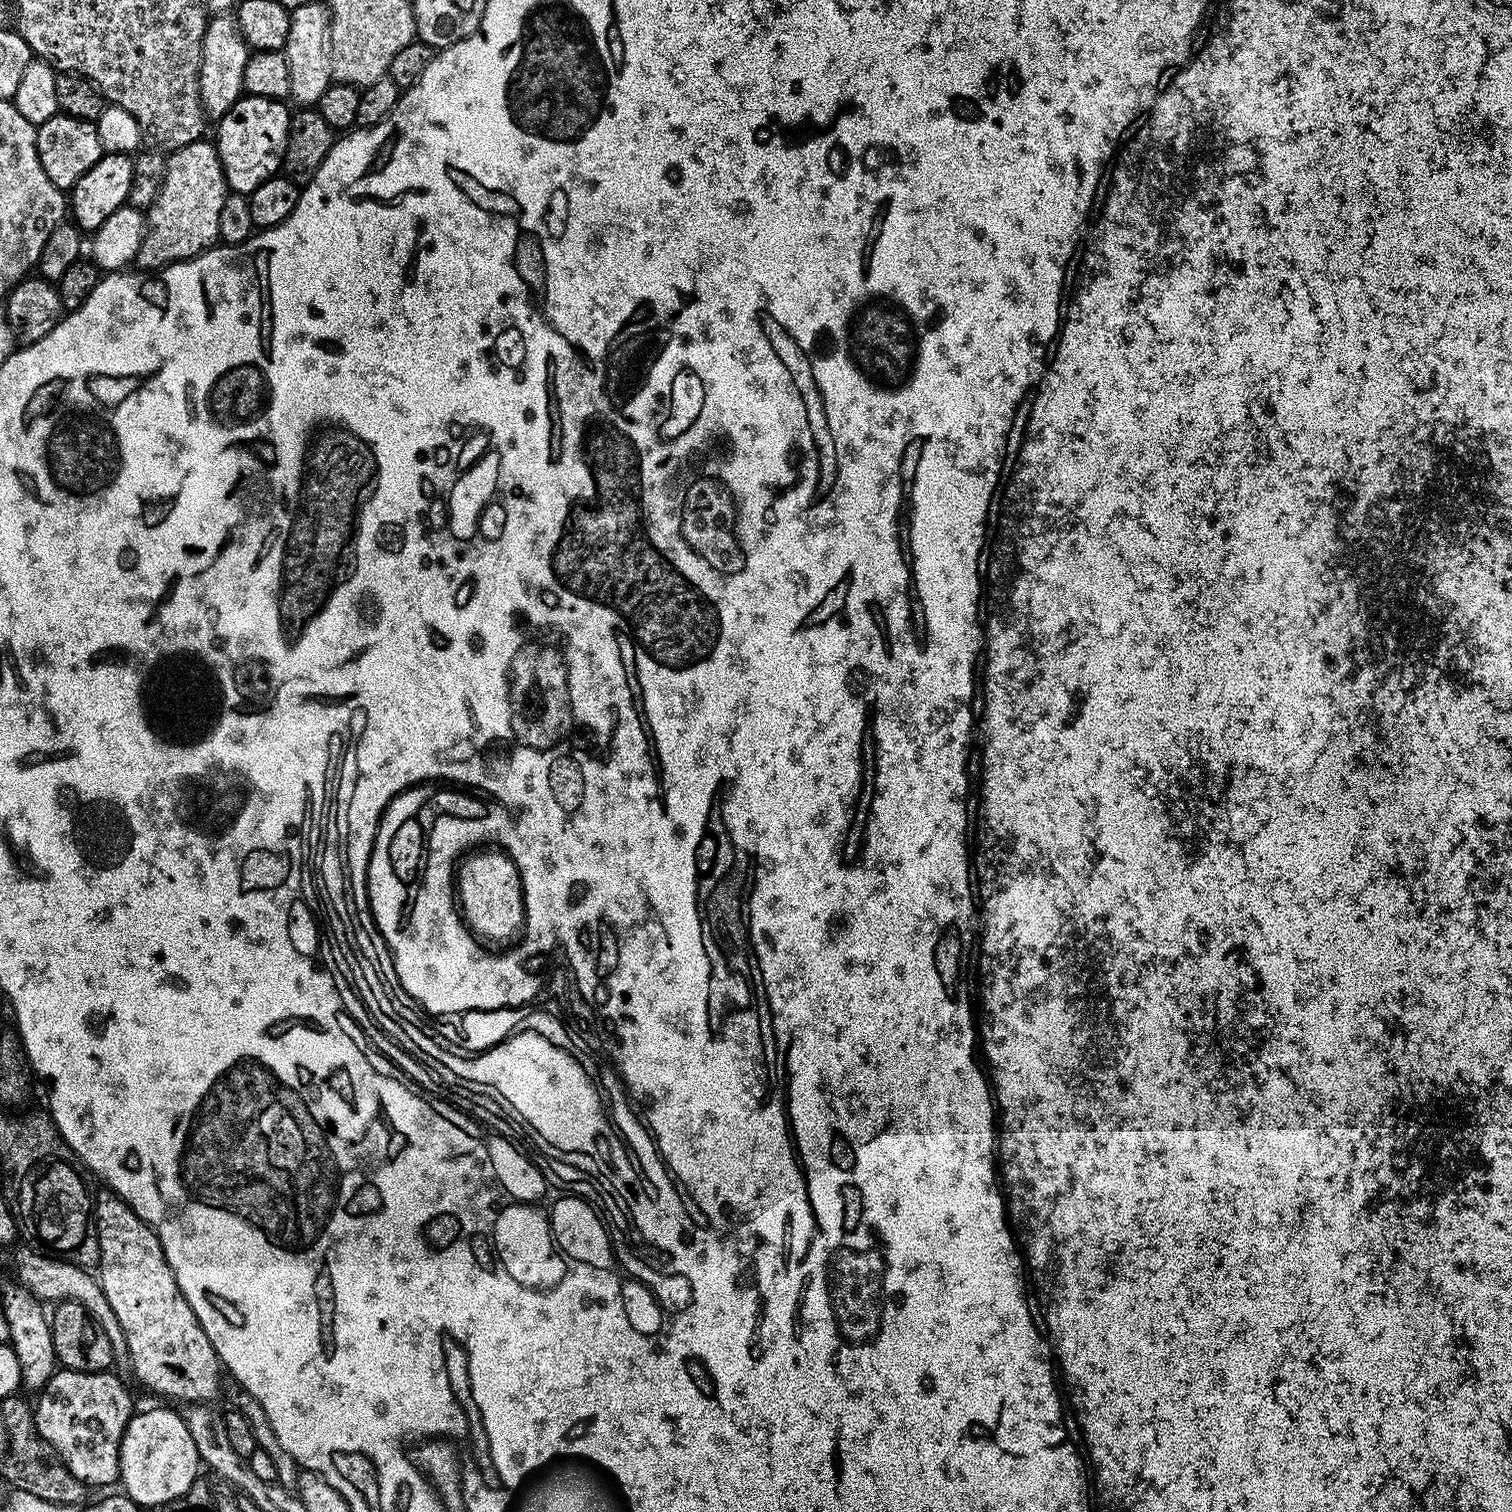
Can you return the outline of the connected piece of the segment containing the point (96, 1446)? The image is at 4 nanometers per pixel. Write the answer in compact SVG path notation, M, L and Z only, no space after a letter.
M60 1368L39 1389L40 1397L34 1400L38 1434L56 1451L70 1474L89 1486L115 1485L120 1479L120 1443L134 1407L127 1386L114 1373Z

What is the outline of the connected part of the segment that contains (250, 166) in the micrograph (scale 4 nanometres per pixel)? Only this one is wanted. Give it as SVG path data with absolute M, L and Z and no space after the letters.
M244 94L234 102L234 106L230 106L230 110L225 116L219 117L217 124L220 125L216 128L214 143L224 171L224 181L227 182L233 193L247 194L258 190L258 186L262 186L262 182L266 182L271 176L275 176L281 171L292 121L290 108L287 108L286 105L284 100L271 100Z

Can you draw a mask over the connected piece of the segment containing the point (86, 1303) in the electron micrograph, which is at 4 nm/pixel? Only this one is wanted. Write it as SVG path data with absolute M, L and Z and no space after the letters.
M20 1248L12 1256L12 1268L21 1287L28 1289L37 1300L47 1301L48 1292L64 1292L67 1299L77 1300L87 1312L96 1319L100 1329L110 1338L110 1350L117 1357L127 1357L128 1347L126 1346L126 1334L122 1334L122 1326L118 1326L118 1317L114 1314L110 1302L106 1302L106 1294L102 1290L99 1279L87 1267L74 1264L67 1258L61 1258L56 1254L43 1256L32 1248Z

